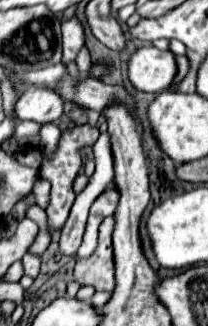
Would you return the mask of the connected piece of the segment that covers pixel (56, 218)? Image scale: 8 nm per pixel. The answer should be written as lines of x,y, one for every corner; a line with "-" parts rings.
78,124
78,126
72,126
72,128
66,128
62,130
62,136
60,136
60,142
58,142
58,148
52,156
46,156
42,154
42,162
40,162
40,178
48,180
52,184
52,190
50,190
50,204
46,208
46,216
48,216
48,230
50,232
56,232
56,230
62,230
68,214
70,214
70,208
72,208
72,200
74,200
74,192
72,192
72,182
76,178
76,174
80,172
84,160
82,160
82,154
80,154
80,148
86,148
86,146
92,146
100,136
100,130
96,126
90,126
90,124

